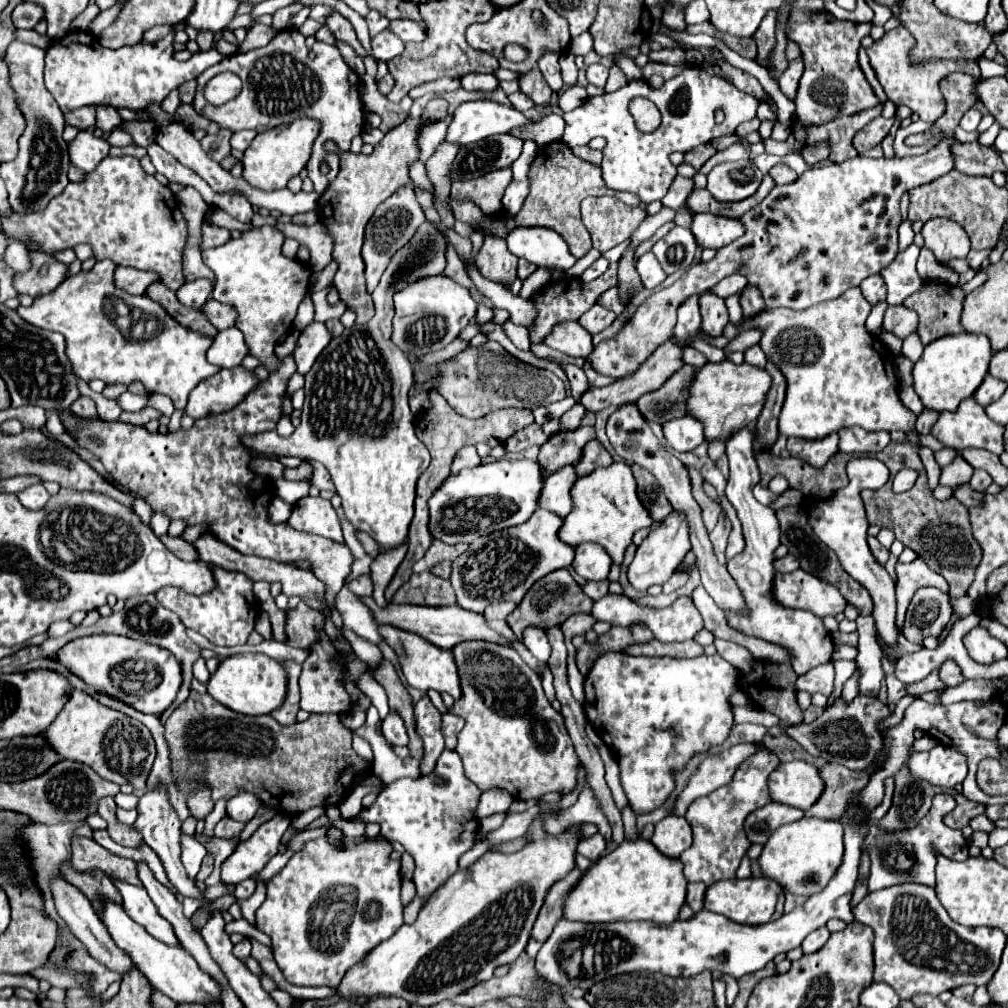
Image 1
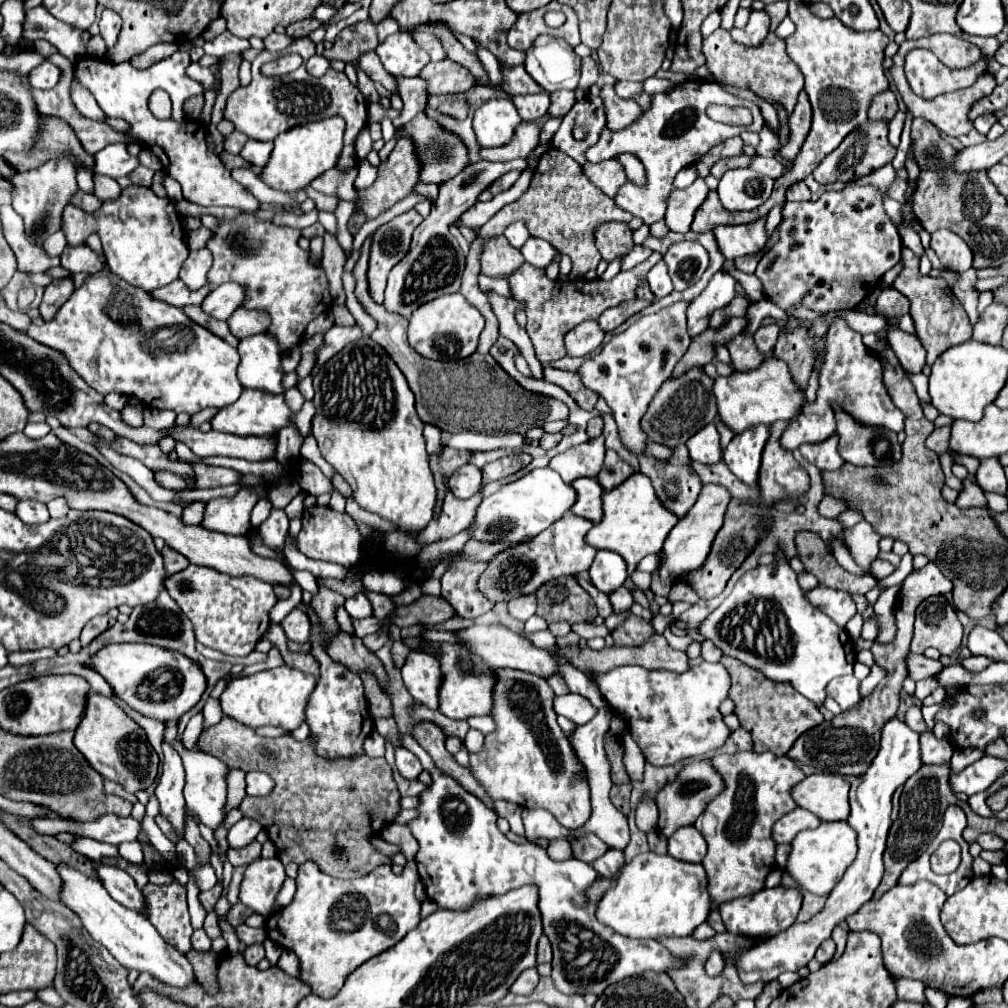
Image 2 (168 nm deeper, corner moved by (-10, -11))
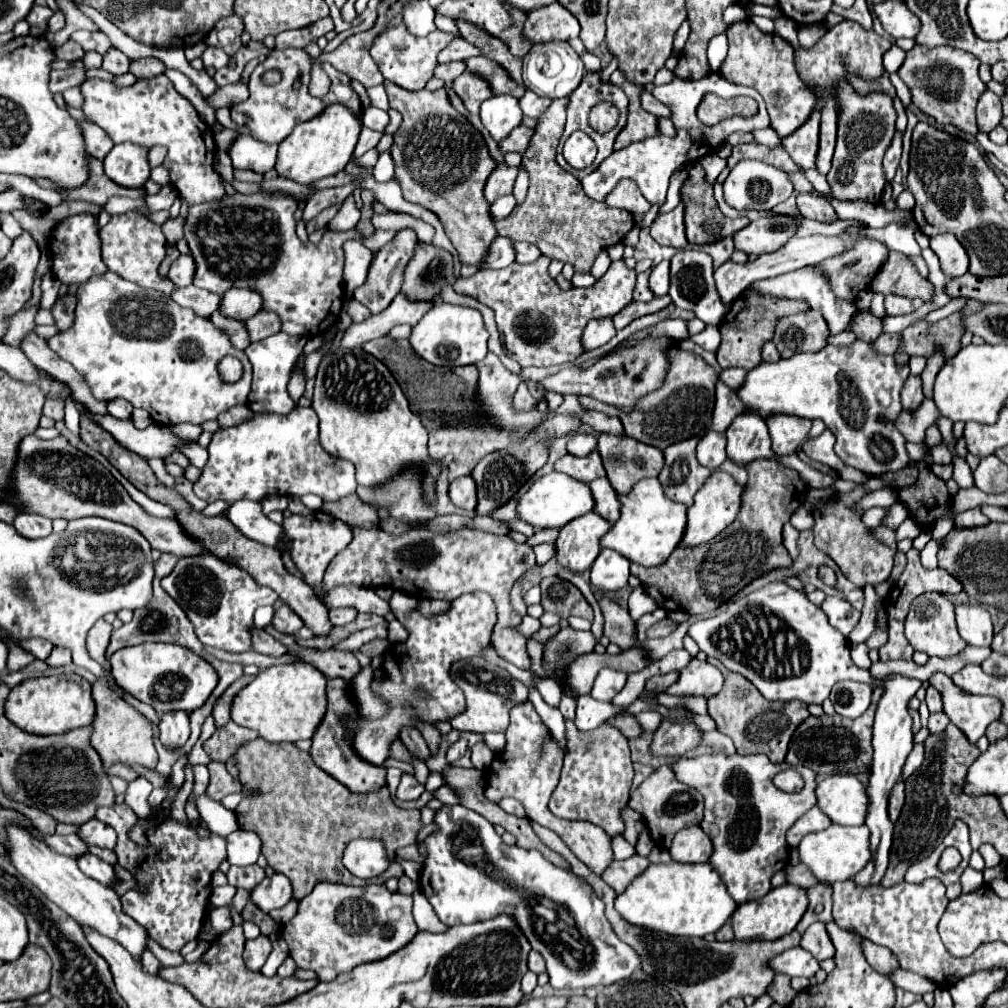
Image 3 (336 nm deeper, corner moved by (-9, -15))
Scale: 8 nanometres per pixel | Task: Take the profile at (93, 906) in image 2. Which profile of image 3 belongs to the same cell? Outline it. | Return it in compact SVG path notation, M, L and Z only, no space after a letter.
M7 823L5 831L7 831L5 849L7 849L9 861L23 877L27 877L47 899L51 899L55 905L59 905L79 925L89 925L89 927L101 931L101 935L109 935L111 939L117 939L129 953L135 955L135 959L141 959L141 953L147 949L149 935L145 929L141 929L139 923L135 923L133 919L129 919L123 913L121 901L115 891L109 891L109 887L83 875L73 857L53 851L41 839L37 839L33 833L29 833L27 827Z

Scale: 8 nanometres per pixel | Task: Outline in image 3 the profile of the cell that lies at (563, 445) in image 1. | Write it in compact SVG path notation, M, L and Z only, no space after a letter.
M597 449L585 457L565 455L555 463L555 469L561 473L567 473L567 475L573 475L575 479L581 479L585 483L591 483L599 477L605 477L605 469L603 469L601 455Z

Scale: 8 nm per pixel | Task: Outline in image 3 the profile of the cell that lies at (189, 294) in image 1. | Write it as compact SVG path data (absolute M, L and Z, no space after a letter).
M233 287L223 295L223 301L221 301L221 313L241 321L257 315L261 307L263 307L263 297L253 289Z

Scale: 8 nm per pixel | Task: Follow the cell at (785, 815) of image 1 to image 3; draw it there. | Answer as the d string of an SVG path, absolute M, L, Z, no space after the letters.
M811 807L787 833L787 843L791 847L797 847L799 841L807 835L807 833L813 833L813 831L821 831L821 829L827 829L831 825L831 819L825 817L825 813L819 809L819 807Z

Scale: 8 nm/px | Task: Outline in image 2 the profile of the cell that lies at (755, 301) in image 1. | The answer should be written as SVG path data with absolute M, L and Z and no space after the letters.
M778 325L760 327L760 329L754 333L754 343L756 343L758 351L770 355L770 351L774 349L774 343L776 343L776 339L778 339L778 333L780 333L780 327L778 327Z

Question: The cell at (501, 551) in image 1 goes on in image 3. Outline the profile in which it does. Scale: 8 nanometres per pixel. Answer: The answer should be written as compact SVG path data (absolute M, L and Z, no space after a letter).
M595 511L581 515L581 519L573 519L573 523L567 523L555 543L559 563L577 573L589 569L601 551L601 537L611 527L613 525Z

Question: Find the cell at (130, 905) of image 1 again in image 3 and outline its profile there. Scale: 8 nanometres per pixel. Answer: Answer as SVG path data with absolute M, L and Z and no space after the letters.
M83 853L83 855L77 859L77 863L79 863L81 871L83 871L85 875L89 875L91 879L97 879L97 881L103 883L103 885L115 883L115 871L113 871L113 867L111 867L109 863L105 863L105 861L101 861L99 857L95 857L95 855L91 855L91 853Z

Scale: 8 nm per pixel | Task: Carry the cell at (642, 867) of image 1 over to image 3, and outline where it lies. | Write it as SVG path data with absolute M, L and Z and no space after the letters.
M669 863L669 865L653 865L647 867L647 871L641 875L641 879L635 879L621 897L615 899L615 909L621 913L621 917L633 925L649 927L653 931L663 931L669 935L683 935L683 937L705 937L709 933L717 933L733 915L737 909L737 903L727 895L727 889L723 881L719 879L717 871L709 863L689 865L689 863Z

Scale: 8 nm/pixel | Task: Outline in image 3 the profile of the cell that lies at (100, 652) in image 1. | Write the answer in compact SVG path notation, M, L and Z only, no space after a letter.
M143 643L123 647L111 655L113 677L135 699L151 705L159 715L161 711L195 711L201 707L211 691L217 687L217 671L197 653L175 643Z

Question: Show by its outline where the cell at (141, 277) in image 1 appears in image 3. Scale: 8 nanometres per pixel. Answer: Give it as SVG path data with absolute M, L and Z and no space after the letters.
M193 285L185 287L185 289L177 289L173 291L171 299L175 303L179 303L181 307L189 307L193 309L197 315L201 317L209 317L213 311L219 309L221 305L221 297L215 295L215 293L209 293L205 289L197 289Z

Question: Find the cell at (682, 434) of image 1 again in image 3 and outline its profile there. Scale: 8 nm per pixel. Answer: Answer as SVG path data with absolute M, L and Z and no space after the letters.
M707 431L705 437L701 439L701 443L697 445L697 459L703 467L715 471L725 459L727 459L727 453L725 453L725 445L727 445L727 437L723 433L717 433L717 431Z

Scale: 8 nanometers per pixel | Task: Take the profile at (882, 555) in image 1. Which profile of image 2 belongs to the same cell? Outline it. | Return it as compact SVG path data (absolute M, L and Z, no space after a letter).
M876 559L876 561L872 563L872 575L874 575L876 579L888 577L892 571L894 571L894 565L888 563L888 561L884 561L884 559Z

